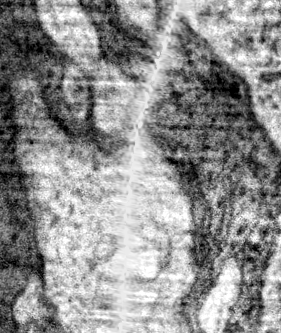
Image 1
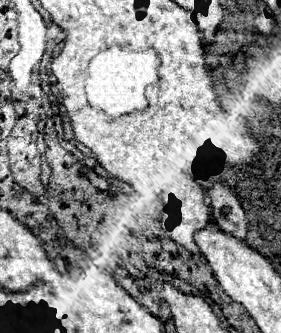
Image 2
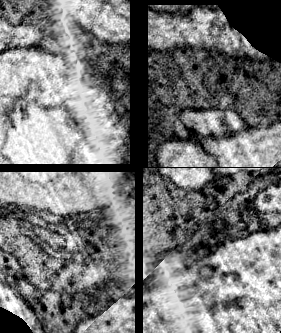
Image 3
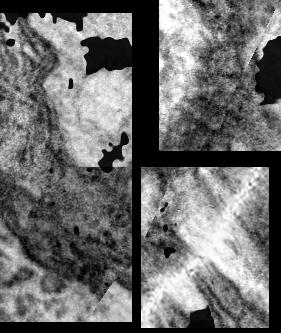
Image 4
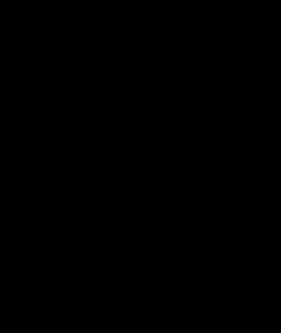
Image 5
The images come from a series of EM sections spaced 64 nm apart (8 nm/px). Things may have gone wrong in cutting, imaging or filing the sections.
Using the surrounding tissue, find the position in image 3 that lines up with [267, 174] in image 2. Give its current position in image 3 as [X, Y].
[213, 76]

